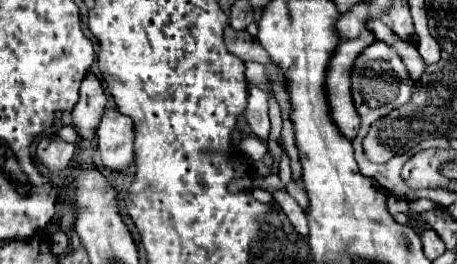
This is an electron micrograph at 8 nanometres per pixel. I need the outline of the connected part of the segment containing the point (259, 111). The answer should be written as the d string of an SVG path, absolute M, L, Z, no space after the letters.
M257 86L248 88L247 109L245 109L245 119L249 129L255 133L257 139L261 141L269 141L269 131L271 131L271 123L269 123L269 108L266 93Z

